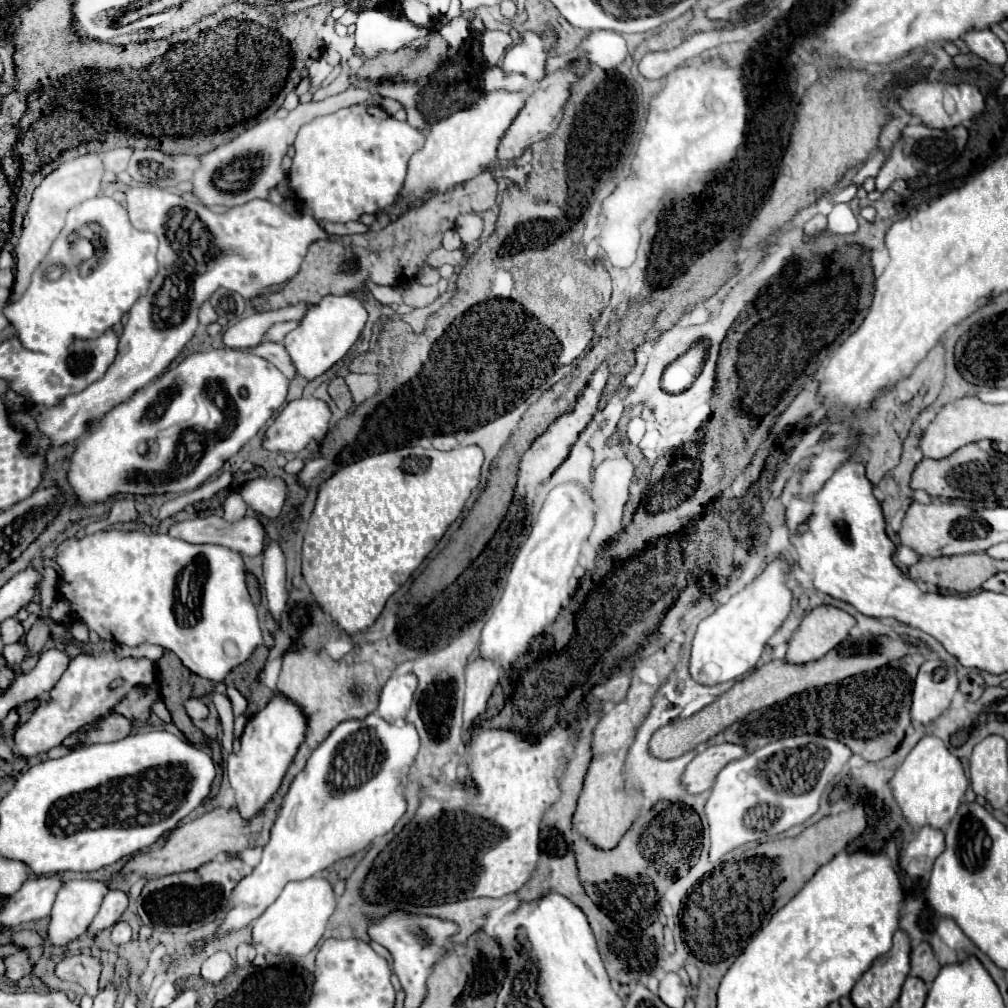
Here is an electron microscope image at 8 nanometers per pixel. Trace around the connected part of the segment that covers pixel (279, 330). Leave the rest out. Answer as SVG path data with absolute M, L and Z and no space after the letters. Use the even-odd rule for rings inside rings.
M288 321L288 323L276 323L276 325L272 325L266 333L264 333L264 341L272 341L272 343L280 343L282 339L284 339L284 335L288 333L288 331L292 331L294 327L298 325L298 321Z

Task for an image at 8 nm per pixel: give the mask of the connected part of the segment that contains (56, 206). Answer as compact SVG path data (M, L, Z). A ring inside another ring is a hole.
M90 153L90 155L82 155L78 159L62 163L34 191L34 197L32 197L30 207L28 207L28 223L26 223L26 227L22 231L22 237L18 239L18 245L14 249L16 279L14 279L14 287L12 287L12 295L10 295L8 303L18 301L18 297L22 297L22 293L28 289L32 271L40 265L40 261L46 257L50 245L54 243L54 239L62 231L68 209L72 209L72 207L80 205L82 201L92 199L100 193L100 177L102 177L102 161L100 161L98 155Z

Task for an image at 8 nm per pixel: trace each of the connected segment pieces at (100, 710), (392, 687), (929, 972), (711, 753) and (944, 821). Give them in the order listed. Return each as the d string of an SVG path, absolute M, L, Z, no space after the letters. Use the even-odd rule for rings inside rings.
M104 651L100 655L80 653L74 661L70 661L64 675L58 679L58 685L48 691L46 703L38 705L30 719L22 723L14 735L14 753L16 757L32 757L42 751L50 751L52 747L62 745L62 741L80 731L84 725L96 721L106 715L116 703L126 699L126 695L136 685L150 685L154 681L154 663L148 659L114 659L112 651ZM114 681L122 681L118 687L110 687Z
M412 673L390 677L380 691L380 703L376 713L390 723L402 721L410 711L414 689L416 689L416 677Z
M920 943L916 949L912 949L910 965L912 965L910 975L918 977L918 979L922 979L924 983L930 983L930 985L940 971L940 963L936 961L928 943Z
M722 743L722 745L712 745L706 751L698 753L682 773L682 785L686 793L698 795L704 793L712 787L716 775L720 773L722 767L728 765L728 761L736 761L746 755L746 749L742 745L732 745L732 743Z
M930 735L918 741L918 745L908 753L904 763L890 779L892 795L902 811L904 821L910 827L930 825L934 829L944 829L952 821L954 813L958 811L966 787L968 787L968 779L964 775L960 759L954 757L938 737L930 737Z

